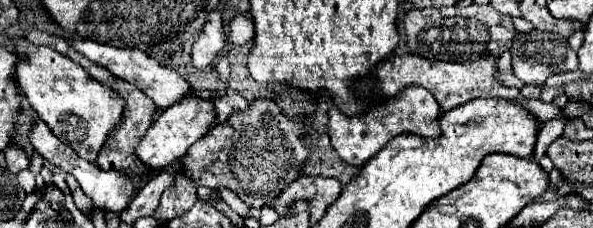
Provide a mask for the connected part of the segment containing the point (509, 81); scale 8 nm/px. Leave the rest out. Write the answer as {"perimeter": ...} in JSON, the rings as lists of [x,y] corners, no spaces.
{"perimeter":[[[505,51],[501,57],[499,57],[499,61],[497,61],[497,81],[501,83],[501,85],[505,85],[505,87],[515,87],[515,89],[521,89],[523,87],[523,83],[519,83],[519,79],[515,79],[515,75],[513,75],[513,71],[511,71],[511,55],[509,55],[509,51]]]}

